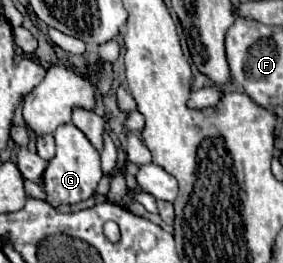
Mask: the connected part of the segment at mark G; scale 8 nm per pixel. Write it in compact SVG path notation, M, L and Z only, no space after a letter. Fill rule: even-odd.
M61 125L55 133L55 145L57 145L57 155L55 159L49 161L47 171L43 175L43 187L47 193L47 201L57 207L57 205L71 205L71 203L79 203L85 201L89 197L93 197L95 187L99 183L99 179L103 177L101 173L101 165L99 165L99 151L87 141L87 137L73 125Z

